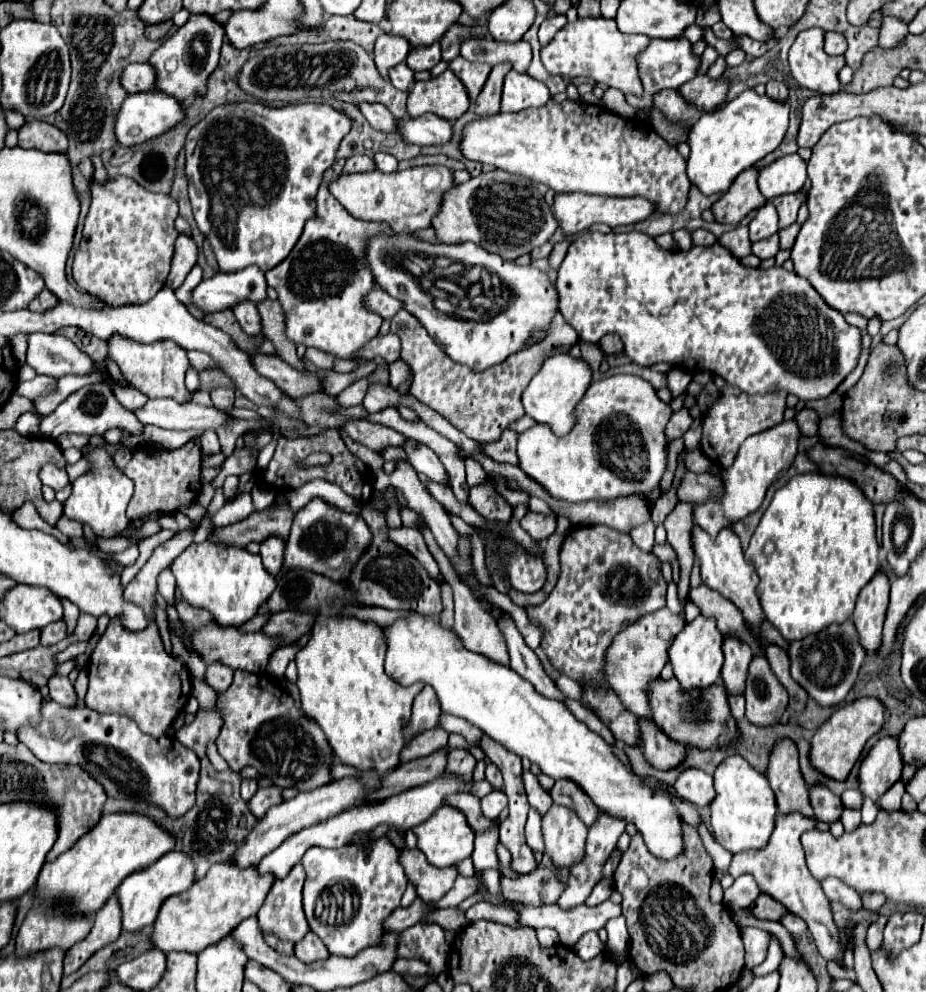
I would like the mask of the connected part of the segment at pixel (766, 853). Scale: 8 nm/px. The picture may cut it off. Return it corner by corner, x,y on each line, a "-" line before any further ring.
797,812
777,814
775,830
773,830
767,846
763,850
749,850
749,852
735,854
731,864
729,864
729,874
733,878
739,878
743,874
751,874
763,894
769,894
771,898
781,902
791,914
805,920
813,940
817,944
819,954
827,962
831,960
831,962
837,962
839,966
845,966
843,964
845,948
841,948
841,932
837,932
833,912
831,912
831,902
823,894
821,884
809,874
807,864
805,864
805,854
803,854
803,848
799,842
801,834
807,830
813,830
815,824
817,824
817,820
805,818

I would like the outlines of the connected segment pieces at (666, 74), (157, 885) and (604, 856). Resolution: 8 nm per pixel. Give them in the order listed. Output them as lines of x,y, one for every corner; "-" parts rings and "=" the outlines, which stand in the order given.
685,38
679,40
651,40
649,46
637,54
637,68
639,68
639,78
643,84
643,96
637,98
633,94
627,94
625,100
627,104
635,106
637,110
645,110
647,114
653,108
653,94
661,92
661,90
675,90
681,84
685,84
687,80
697,76
697,66
699,66
699,58
691,54
691,44
=
171,850
169,854
161,856
161,860
157,860
157,864
151,864
149,868
127,876
115,892
119,898
121,910
123,910
123,930
137,932
143,926
151,926
153,920
157,918
157,912
159,912
163,900
173,894
189,890
193,880
195,880
195,864
191,862
189,854
179,852
179,850
=
599,814
597,824
593,824
589,828
585,856
581,858
581,862
577,862
577,864
573,864
569,868
569,878
565,882
565,892
557,900
557,906
561,910
569,910
569,908
575,908
575,906
585,904
585,900
589,898
589,892
593,890
593,884
597,884
601,880
601,868
603,868
605,860
609,860
611,852
615,850
615,844
617,844
619,836
623,834
623,830
625,830
625,822
623,820
615,820
615,818
607,816
607,814

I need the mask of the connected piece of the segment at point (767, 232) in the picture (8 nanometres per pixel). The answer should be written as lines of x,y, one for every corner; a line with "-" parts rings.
767,202
763,208
759,208
757,216
751,220
749,238
751,238
751,242
757,242
757,240
765,240
777,232
779,232
777,210
773,208
771,202

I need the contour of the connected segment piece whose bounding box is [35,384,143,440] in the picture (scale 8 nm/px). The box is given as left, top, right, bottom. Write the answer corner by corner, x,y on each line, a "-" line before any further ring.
91,384
85,386
77,392
73,392
65,402
59,404
57,410
53,410
49,416
45,416
41,420
39,432
35,436
41,436
45,440
57,440
61,434
105,434
111,428
125,428
131,436
141,436
143,434
143,426
139,424
139,420
127,410
123,408
117,398
113,396
111,388
107,384

